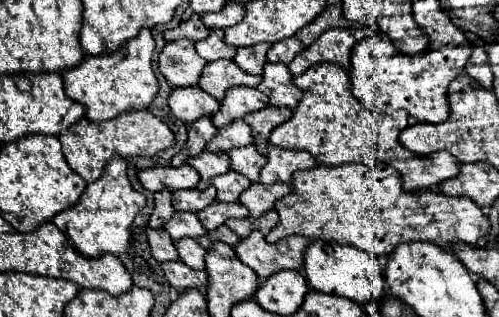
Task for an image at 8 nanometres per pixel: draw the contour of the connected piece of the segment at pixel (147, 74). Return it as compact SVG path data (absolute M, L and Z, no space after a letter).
M142 28L136 40L126 40L116 52L108 56L84 56L76 68L62 72L64 92L86 108L86 118L92 122L116 118L118 114L132 108L144 110L158 94L158 80L152 70L152 52L154 38L148 28Z

